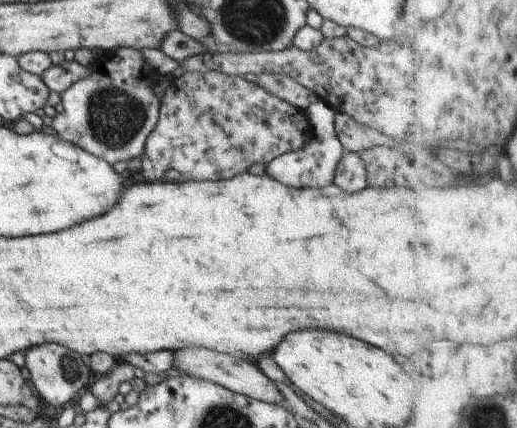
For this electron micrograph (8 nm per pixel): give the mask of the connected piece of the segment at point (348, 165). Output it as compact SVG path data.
M345 152L343 154L336 165L333 184L338 189L348 191L348 193L356 193L356 191L366 187L366 169L358 157L358 152Z

